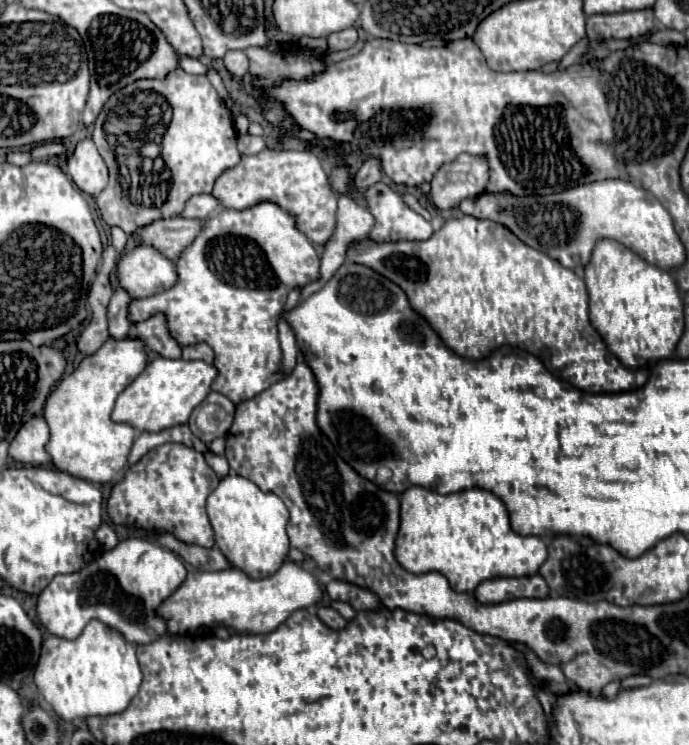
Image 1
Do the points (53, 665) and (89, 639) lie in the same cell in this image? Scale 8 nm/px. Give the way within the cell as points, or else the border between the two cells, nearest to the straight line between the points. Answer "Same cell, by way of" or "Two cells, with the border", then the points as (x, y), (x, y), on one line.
Same cell, by way of (65, 669)

